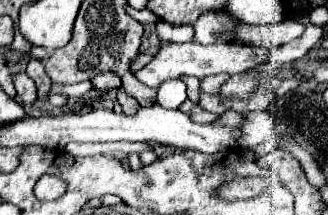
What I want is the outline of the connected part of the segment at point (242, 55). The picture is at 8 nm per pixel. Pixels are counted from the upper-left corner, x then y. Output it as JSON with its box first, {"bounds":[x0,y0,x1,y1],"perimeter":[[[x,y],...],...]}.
{"bounds":[134,42,272,88],"perimeter":[[[186,42],[186,44],[164,44],[160,46],[158,56],[146,64],[142,70],[136,70],[134,76],[150,88],[160,86],[168,78],[180,78],[180,76],[208,76],[208,74],[234,74],[234,72],[244,72],[248,68],[260,66],[268,60],[268,54],[272,50],[264,46],[236,46],[236,44],[210,44],[202,46],[198,42]]]}

